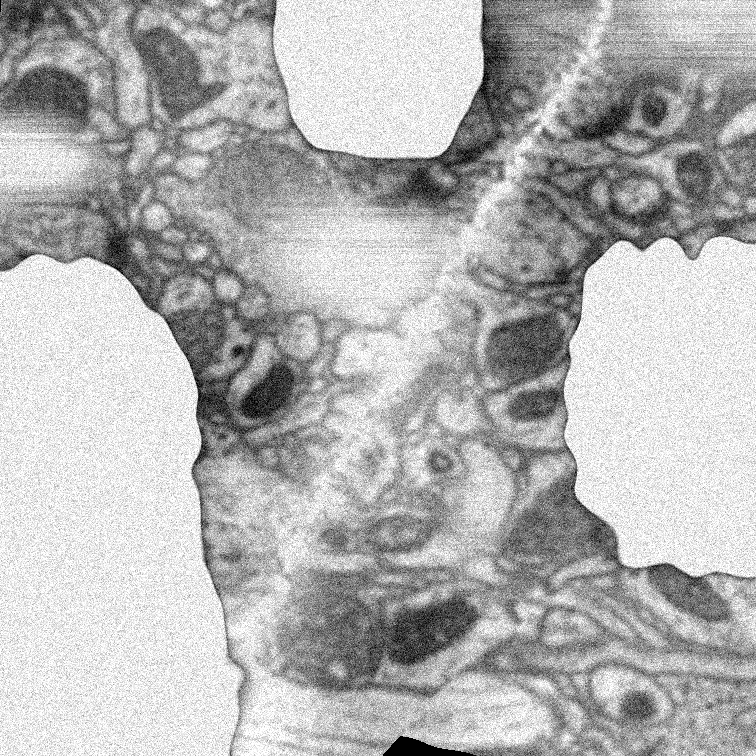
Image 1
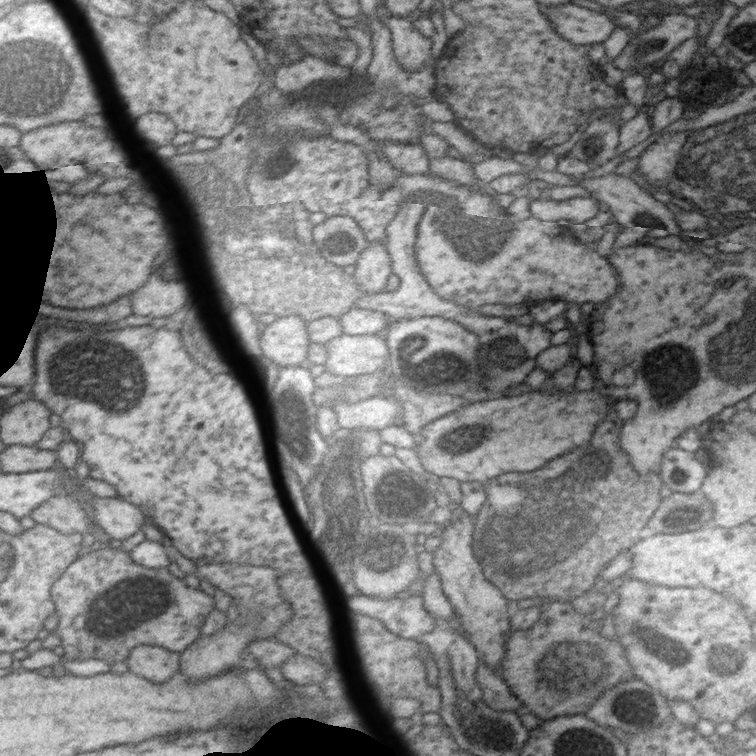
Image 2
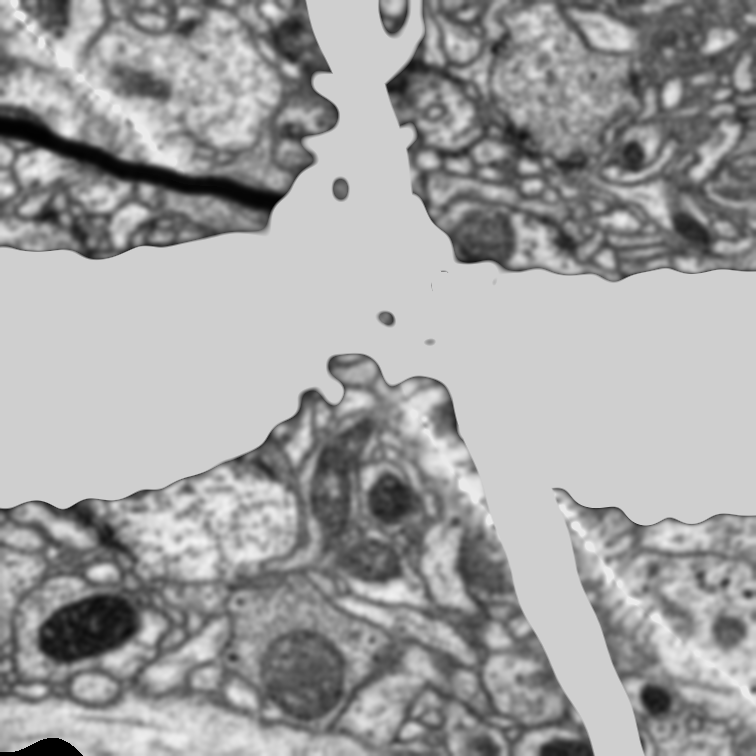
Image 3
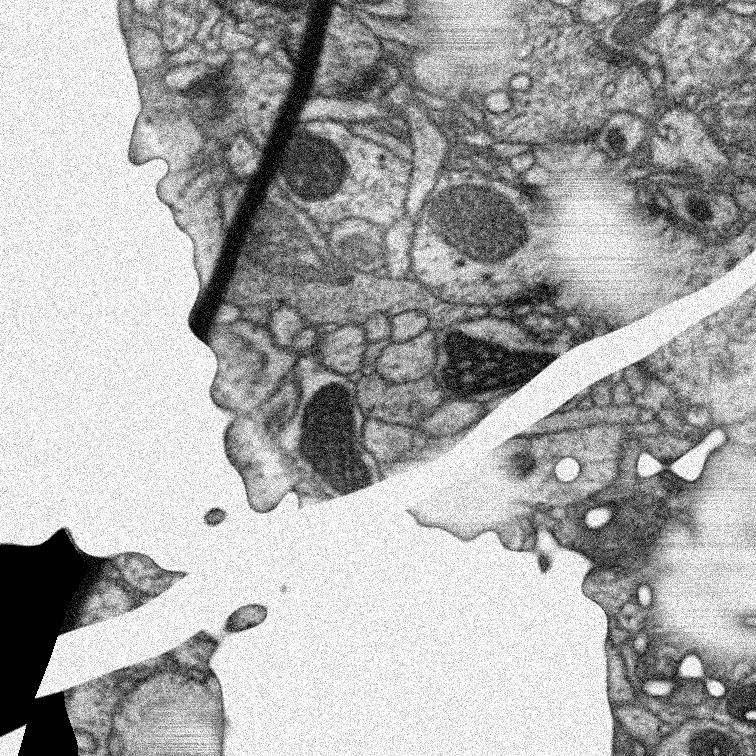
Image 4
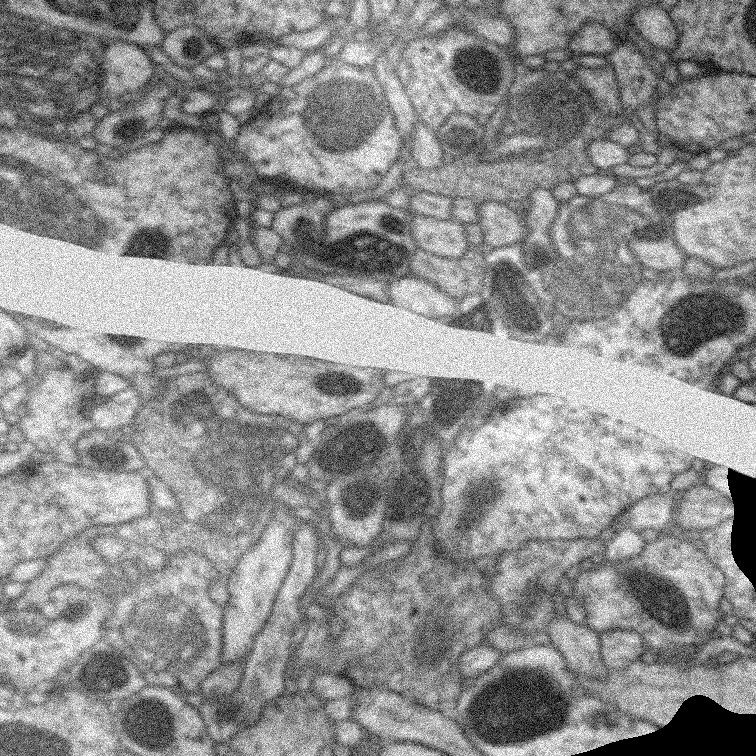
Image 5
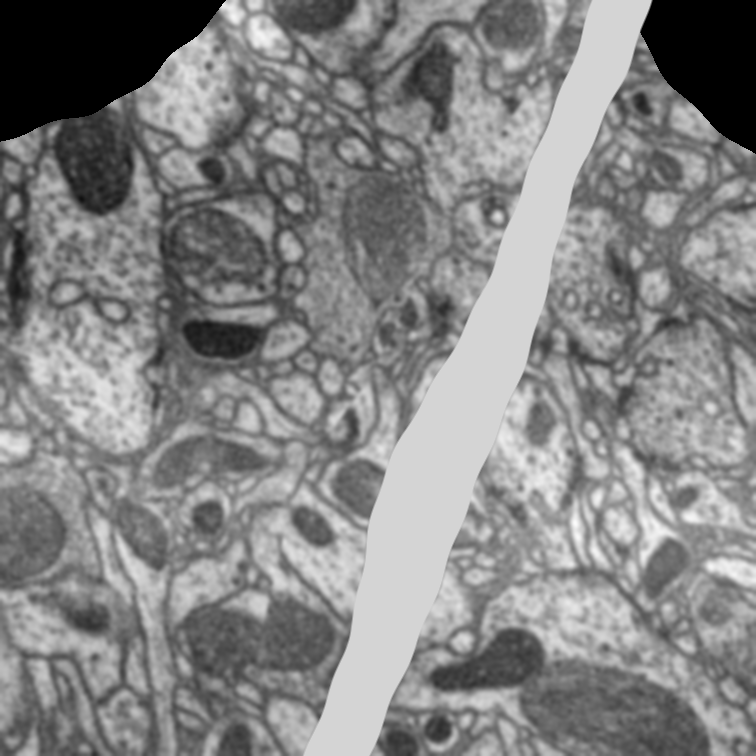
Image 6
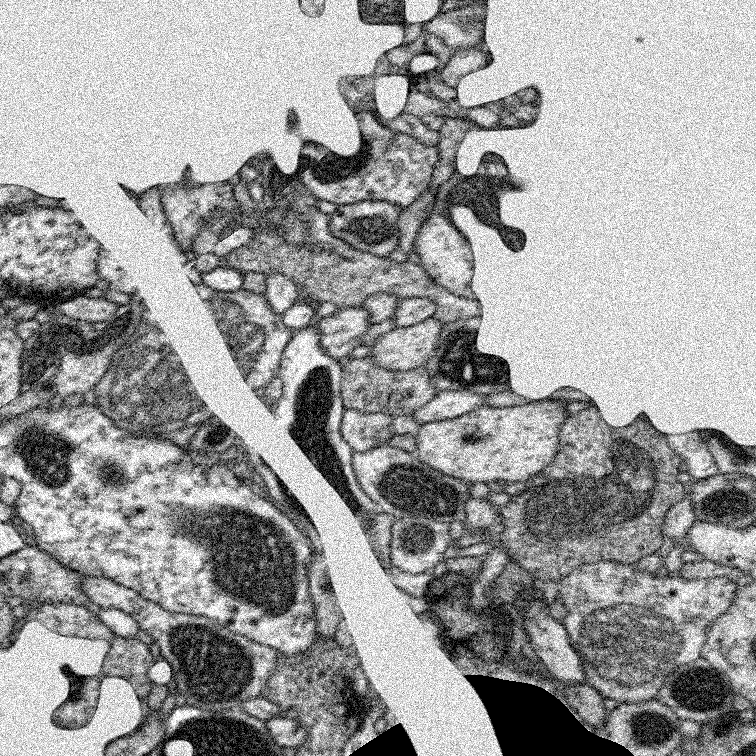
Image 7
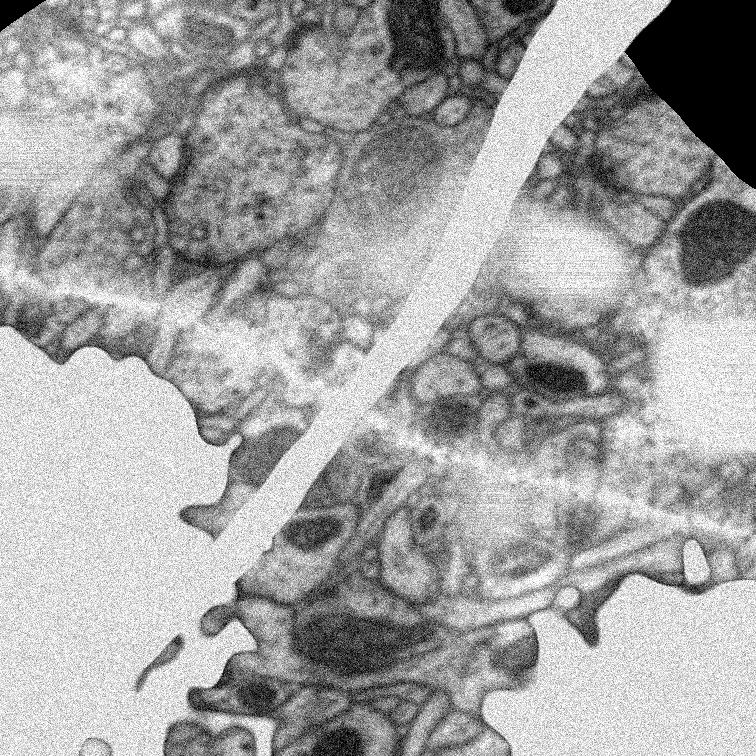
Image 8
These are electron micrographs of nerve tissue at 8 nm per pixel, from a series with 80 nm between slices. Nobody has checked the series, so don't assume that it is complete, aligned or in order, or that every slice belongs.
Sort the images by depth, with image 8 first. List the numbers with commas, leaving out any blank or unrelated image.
8, 1, 6, 3, 2, 5, 4, 7

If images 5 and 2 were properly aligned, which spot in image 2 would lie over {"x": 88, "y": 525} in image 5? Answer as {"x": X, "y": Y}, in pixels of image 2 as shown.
{"x": 704, "y": 589}

